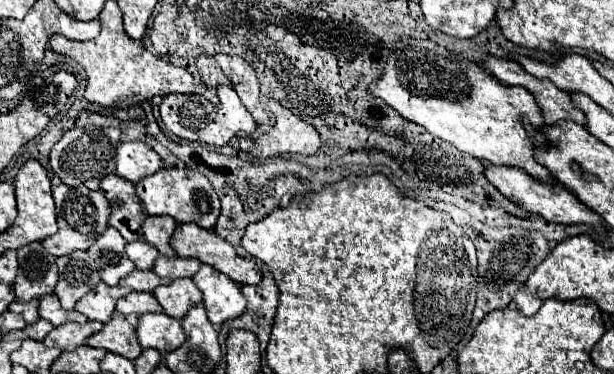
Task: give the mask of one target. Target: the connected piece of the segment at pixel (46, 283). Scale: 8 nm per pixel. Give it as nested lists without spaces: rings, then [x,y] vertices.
[[[32,242],[16,250],[18,254],[18,276],[16,276],[16,300],[28,302],[44,294],[52,294],[58,282],[56,258],[46,254],[46,248],[40,242]]]

